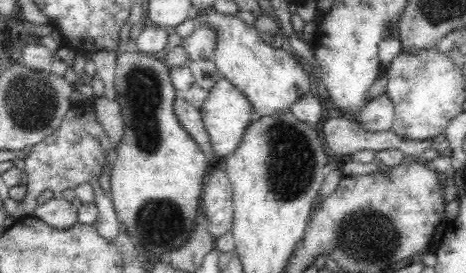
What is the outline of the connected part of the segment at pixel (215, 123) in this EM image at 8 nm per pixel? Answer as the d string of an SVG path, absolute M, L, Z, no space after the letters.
M223 75L220 76L217 83L210 89L207 100L200 107L199 111L201 112L207 134L211 138L213 152L215 152L215 156L221 157L227 157L239 147L247 125L255 118L253 106L247 100L247 97L244 97L241 90L237 89Z

